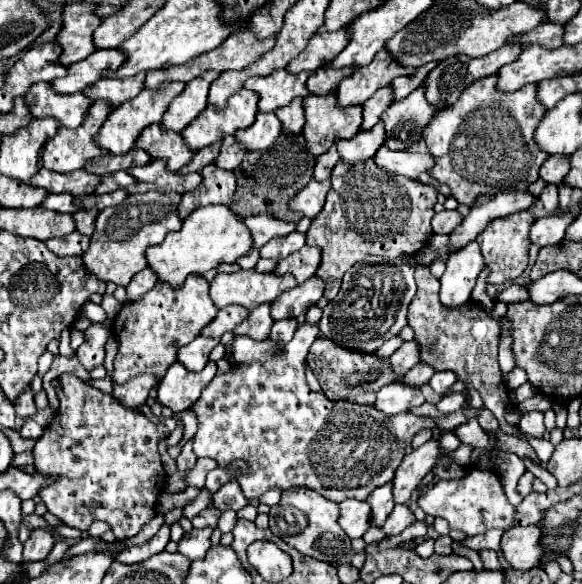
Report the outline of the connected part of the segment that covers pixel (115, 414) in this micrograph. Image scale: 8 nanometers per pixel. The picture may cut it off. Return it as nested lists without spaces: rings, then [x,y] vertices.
[[[60,374],[58,382],[60,410],[56,412],[54,420],[44,428],[44,434],[34,446],[36,470],[46,476],[56,474],[58,478],[54,478],[52,484],[42,488],[38,496],[48,506],[48,512],[58,516],[64,524],[72,528],[84,532],[94,520],[104,520],[112,526],[116,540],[136,536],[140,528],[150,518],[154,518],[156,500],[166,486],[166,472],[158,454],[158,440],[168,434],[166,426],[152,424],[140,410],[124,408],[110,394],[86,384],[74,374]]]

